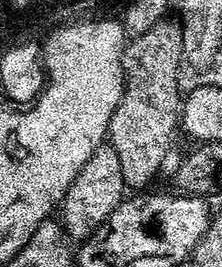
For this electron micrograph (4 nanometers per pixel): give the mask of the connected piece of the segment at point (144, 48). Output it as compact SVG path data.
M161 24L133 37L124 48L124 91L108 125L107 145L118 152L125 187L148 186L164 166L172 133L181 125L180 63L184 36L179 25Z

